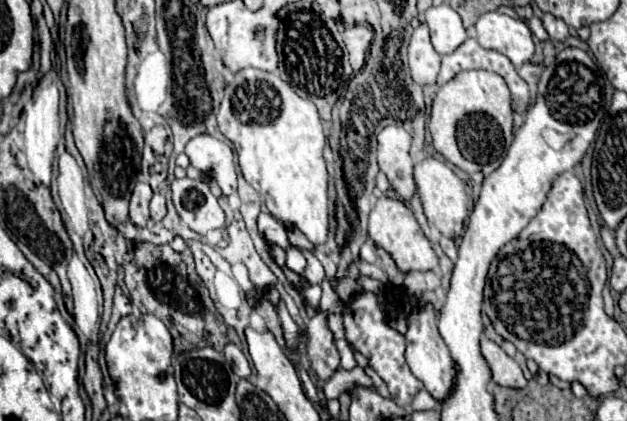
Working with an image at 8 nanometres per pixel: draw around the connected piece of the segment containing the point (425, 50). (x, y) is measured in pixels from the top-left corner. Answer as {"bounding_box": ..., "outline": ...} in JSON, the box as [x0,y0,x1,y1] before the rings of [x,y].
{"bounding_box":[408,24,440,84],"outline":[[[420,24],[408,44],[408,62],[410,62],[410,74],[416,84],[434,84],[436,74],[440,70],[440,54],[432,48],[428,26]]]}

